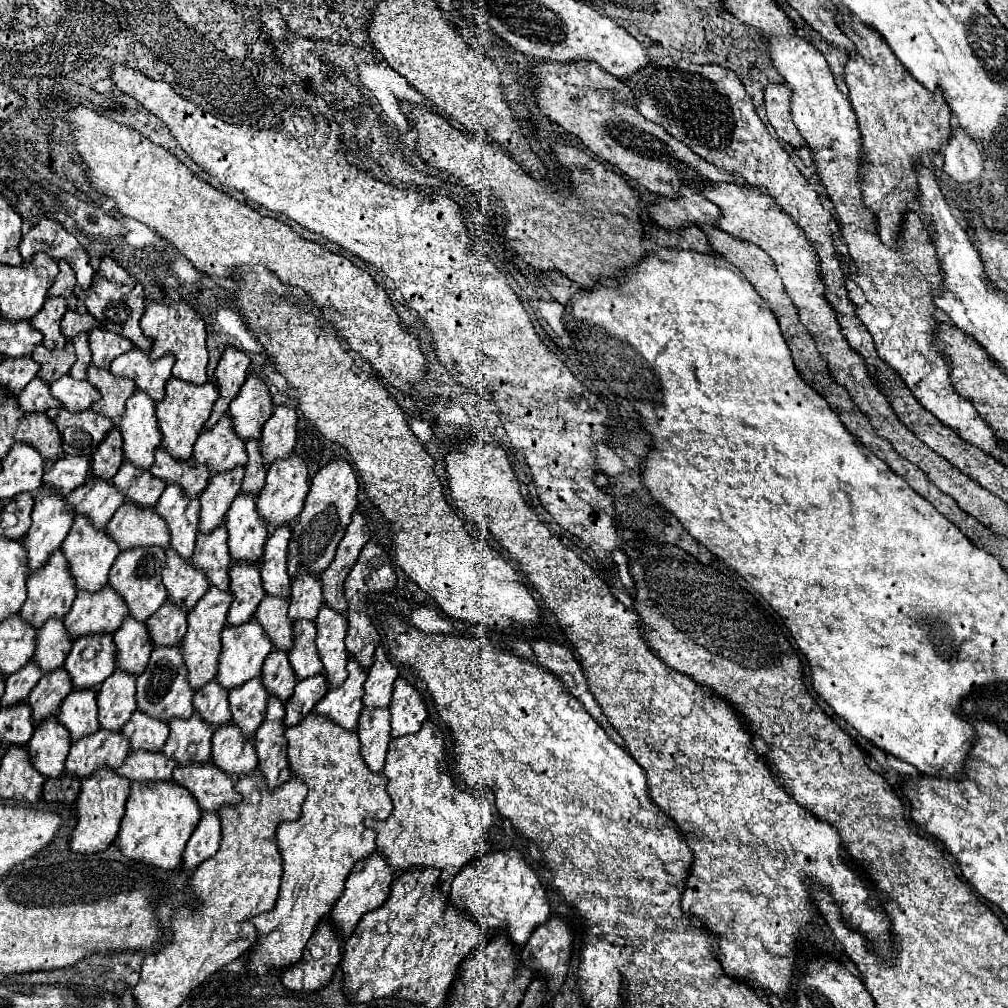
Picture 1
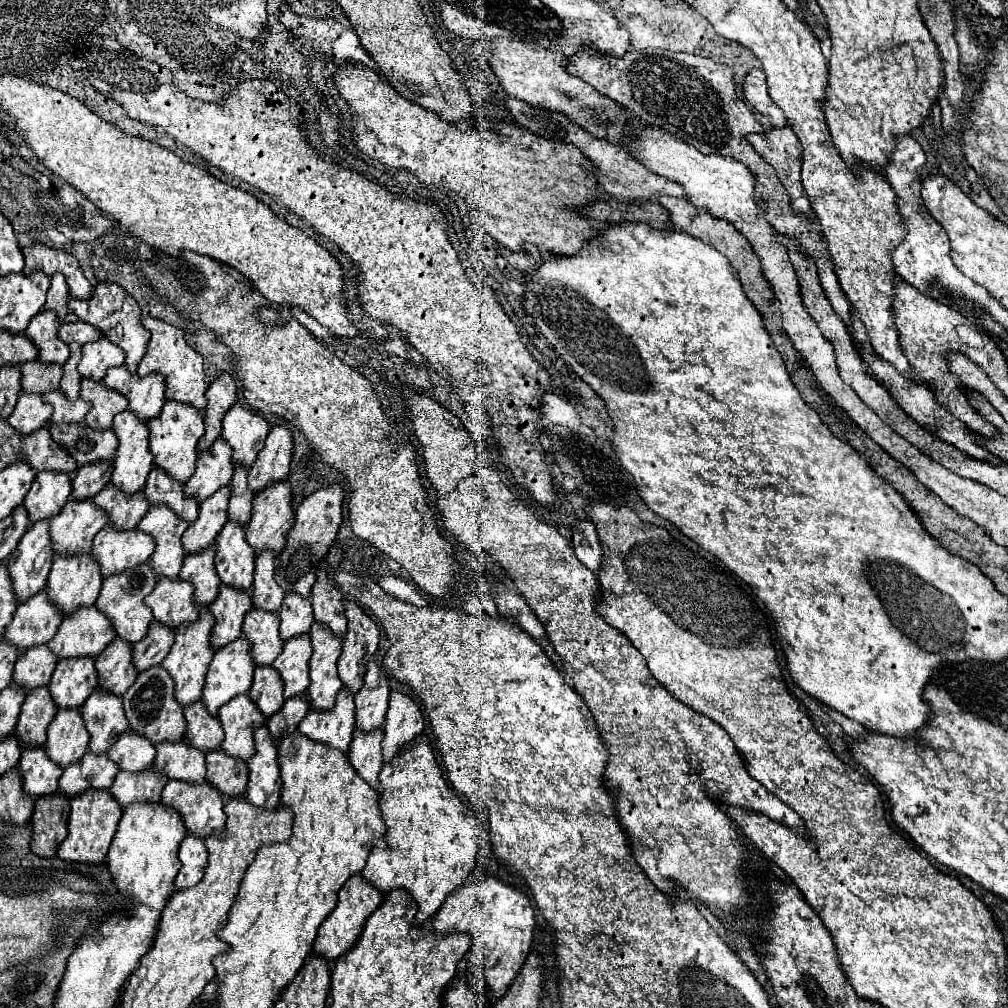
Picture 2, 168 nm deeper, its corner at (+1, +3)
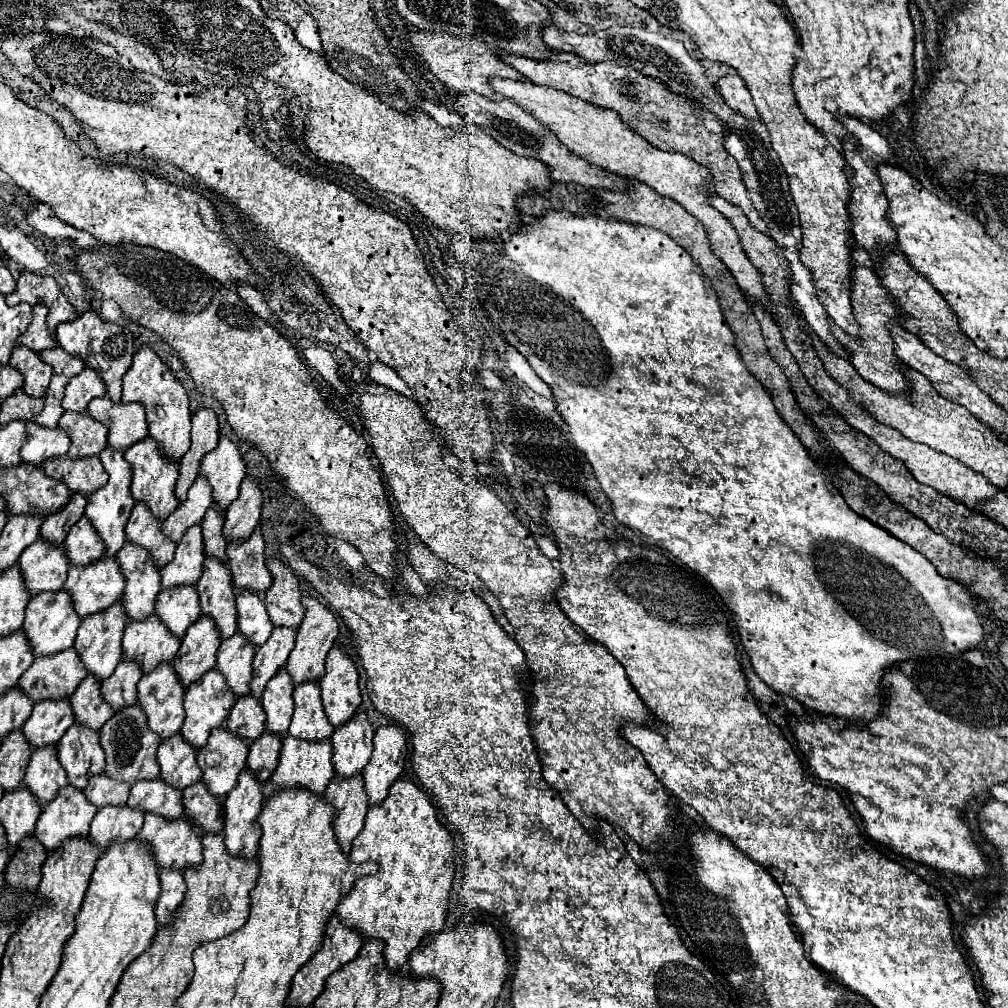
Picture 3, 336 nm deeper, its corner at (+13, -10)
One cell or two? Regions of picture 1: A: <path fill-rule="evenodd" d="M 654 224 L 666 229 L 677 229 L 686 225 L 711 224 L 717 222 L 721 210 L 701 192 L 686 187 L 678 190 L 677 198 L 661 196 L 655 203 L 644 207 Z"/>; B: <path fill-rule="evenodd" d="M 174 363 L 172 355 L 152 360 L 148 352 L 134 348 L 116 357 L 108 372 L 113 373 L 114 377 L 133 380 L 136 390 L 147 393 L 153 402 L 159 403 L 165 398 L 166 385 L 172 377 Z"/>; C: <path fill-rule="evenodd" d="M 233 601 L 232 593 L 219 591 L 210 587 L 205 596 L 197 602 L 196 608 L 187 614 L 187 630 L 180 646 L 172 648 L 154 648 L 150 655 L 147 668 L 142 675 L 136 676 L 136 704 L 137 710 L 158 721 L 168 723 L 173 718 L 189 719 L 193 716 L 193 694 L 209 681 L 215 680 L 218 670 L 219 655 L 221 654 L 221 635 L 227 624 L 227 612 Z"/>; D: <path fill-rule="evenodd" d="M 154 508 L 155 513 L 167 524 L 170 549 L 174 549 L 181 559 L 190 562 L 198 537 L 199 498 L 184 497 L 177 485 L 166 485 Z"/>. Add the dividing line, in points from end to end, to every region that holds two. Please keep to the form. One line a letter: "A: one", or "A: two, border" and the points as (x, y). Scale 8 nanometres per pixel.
A: one
B: one
C: two, border (180, 645), (181, 659), (185, 668), (185, 680), (194, 690)
D: one

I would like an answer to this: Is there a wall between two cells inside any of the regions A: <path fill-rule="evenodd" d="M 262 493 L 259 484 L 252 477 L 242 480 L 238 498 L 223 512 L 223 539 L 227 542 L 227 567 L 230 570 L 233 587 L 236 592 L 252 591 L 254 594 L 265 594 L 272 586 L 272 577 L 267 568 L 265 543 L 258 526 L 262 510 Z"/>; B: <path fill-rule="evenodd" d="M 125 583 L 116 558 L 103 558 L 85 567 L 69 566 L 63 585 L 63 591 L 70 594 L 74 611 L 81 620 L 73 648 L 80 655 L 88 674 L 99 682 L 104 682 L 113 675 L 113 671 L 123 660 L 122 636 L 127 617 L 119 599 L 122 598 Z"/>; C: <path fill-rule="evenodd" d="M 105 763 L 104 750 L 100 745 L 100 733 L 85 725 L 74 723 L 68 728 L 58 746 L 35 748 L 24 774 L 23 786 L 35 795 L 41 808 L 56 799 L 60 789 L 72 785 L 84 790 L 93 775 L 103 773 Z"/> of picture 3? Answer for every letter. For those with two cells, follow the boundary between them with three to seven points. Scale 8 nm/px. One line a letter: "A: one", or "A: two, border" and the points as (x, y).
A: two, border (257, 525), (243, 541), (233, 540), (227, 543)
B: two, border (118, 602), (104, 610), (93, 612), (80, 619)
C: two, border (57, 746), (57, 760), (64, 771), (68, 783)

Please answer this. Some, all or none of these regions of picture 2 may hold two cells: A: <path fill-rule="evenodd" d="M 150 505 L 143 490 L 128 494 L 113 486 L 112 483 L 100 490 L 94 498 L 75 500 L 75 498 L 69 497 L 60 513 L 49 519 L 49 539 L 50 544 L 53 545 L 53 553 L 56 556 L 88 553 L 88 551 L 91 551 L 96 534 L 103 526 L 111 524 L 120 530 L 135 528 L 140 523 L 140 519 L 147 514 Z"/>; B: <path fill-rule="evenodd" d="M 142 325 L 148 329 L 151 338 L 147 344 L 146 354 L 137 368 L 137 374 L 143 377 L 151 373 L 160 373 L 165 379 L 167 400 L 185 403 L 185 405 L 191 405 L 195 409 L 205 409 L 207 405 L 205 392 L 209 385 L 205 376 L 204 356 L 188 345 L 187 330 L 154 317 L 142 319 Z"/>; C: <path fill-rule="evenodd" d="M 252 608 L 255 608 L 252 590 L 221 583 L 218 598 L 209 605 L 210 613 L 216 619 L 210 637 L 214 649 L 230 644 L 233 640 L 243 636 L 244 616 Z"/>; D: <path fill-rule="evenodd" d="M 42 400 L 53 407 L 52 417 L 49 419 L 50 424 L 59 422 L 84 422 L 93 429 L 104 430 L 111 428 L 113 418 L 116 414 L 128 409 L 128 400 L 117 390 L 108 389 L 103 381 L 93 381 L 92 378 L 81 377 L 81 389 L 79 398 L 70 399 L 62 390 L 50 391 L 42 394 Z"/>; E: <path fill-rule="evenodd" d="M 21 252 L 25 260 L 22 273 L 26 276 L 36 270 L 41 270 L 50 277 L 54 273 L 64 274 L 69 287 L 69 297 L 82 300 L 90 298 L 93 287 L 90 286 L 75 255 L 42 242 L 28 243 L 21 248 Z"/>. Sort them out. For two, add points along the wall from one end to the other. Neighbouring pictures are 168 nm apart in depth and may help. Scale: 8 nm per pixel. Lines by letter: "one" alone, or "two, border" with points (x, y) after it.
A: two, border (92, 498), (104, 511), (110, 523)
B: one
C: one
D: two, border (79, 397), (83, 398), (90, 405), (85, 414), (85, 420)
E: one

